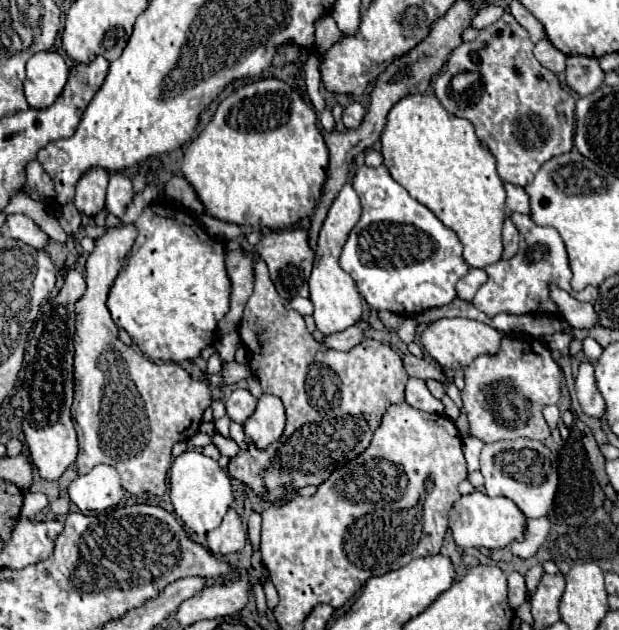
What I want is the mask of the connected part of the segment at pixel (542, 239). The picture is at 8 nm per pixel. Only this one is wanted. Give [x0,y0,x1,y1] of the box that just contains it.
[472,213,600,317]

